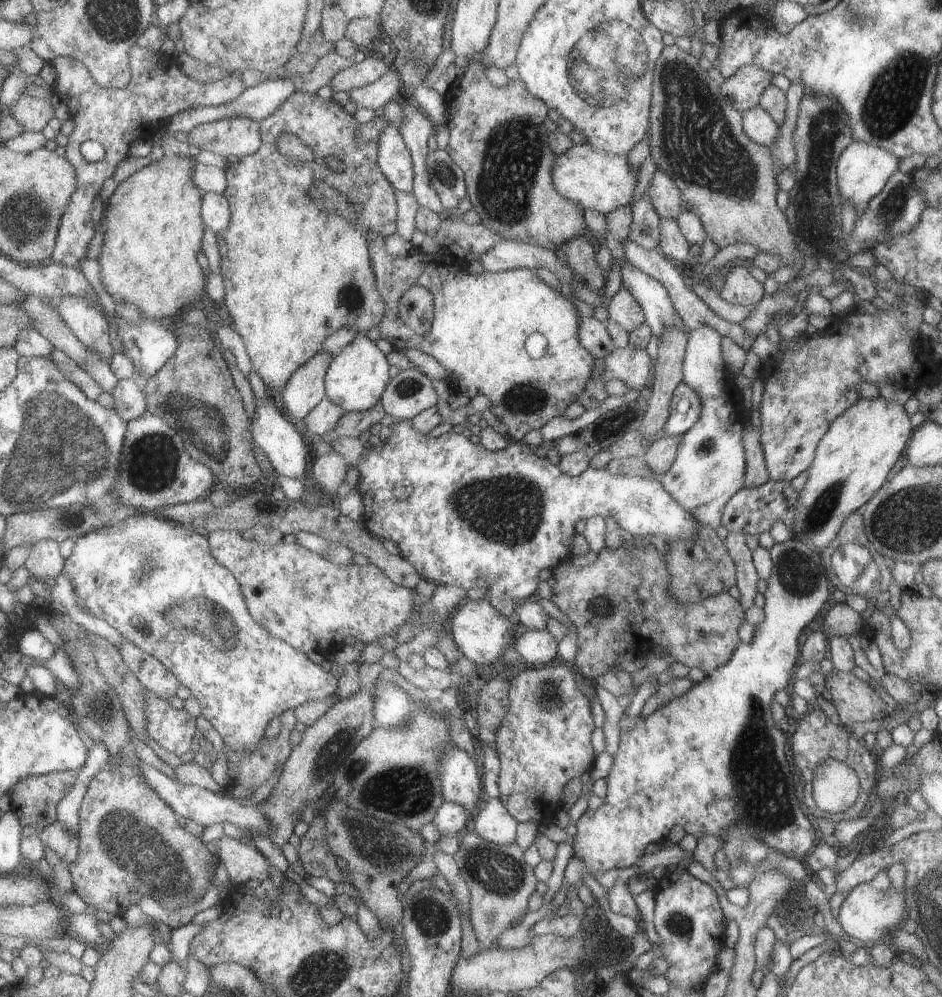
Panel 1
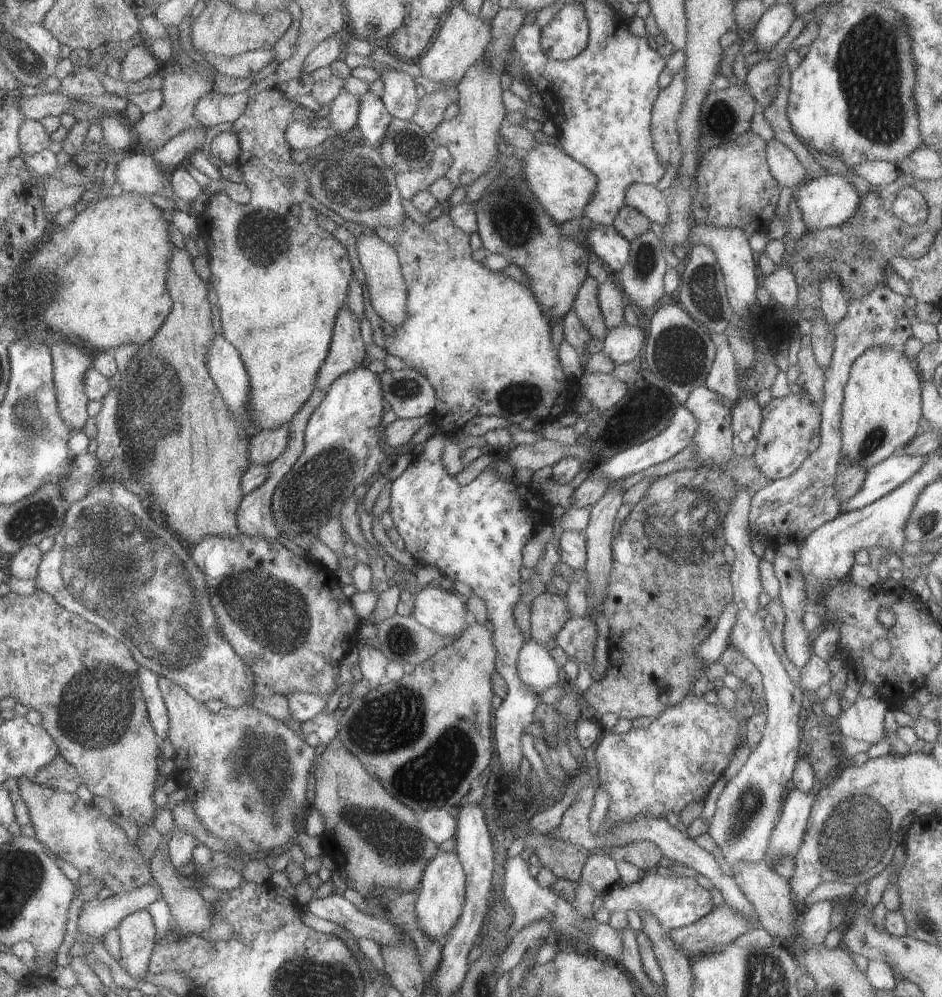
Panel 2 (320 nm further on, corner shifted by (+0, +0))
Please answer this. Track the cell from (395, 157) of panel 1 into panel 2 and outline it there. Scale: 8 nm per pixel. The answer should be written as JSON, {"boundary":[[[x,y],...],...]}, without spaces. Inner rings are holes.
{"boundary":[[[367,91],[359,96],[359,112],[356,127],[365,138],[365,144],[373,147],[381,146],[381,140],[387,132],[391,116],[387,113],[380,98]]]}

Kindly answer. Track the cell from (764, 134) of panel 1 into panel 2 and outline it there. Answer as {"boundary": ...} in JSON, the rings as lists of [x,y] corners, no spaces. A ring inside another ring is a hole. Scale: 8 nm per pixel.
{"boundary":[[[779,140],[766,141],[765,156],[771,177],[779,187],[791,189],[805,180],[805,168],[801,166],[797,156]]]}

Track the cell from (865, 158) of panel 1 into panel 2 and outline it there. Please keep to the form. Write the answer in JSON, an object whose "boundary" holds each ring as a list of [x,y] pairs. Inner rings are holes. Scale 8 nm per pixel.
{"boundary":[[[831,174],[806,180],[803,186],[792,190],[791,197],[797,202],[797,208],[801,212],[801,220],[805,224],[806,232],[841,226],[851,214],[857,212],[859,200],[861,200],[861,196],[853,184],[848,182],[846,176],[831,176]]]}

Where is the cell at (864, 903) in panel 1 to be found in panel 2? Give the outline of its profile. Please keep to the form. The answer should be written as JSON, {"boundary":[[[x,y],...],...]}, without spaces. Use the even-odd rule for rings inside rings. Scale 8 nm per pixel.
{"boundary":[[[823,900],[803,910],[798,928],[803,946],[824,942],[826,934],[831,930],[830,916],[834,905],[834,901]]]}

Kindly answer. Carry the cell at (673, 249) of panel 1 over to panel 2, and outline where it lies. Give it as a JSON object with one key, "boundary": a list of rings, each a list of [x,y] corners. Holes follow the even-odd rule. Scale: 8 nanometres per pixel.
{"boundary":[[[641,183],[629,184],[624,192],[624,205],[637,210],[647,220],[659,225],[667,222],[667,195],[657,188]]]}

